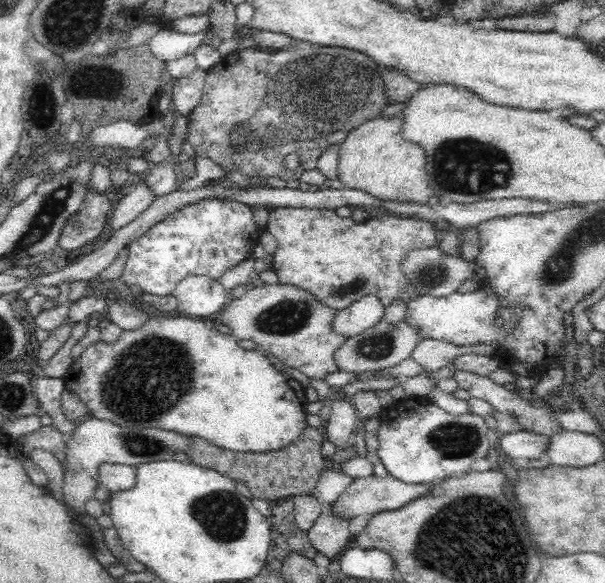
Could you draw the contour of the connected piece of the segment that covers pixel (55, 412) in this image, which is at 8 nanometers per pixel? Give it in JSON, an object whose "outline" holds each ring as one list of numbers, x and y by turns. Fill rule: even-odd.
{"outline":[[41,376,35,380,33,385,35,397,48,411,48,416,53,419,52,426,60,430,65,438,70,438,74,433,74,423,65,418,61,408,61,394,65,389,63,379]]}

